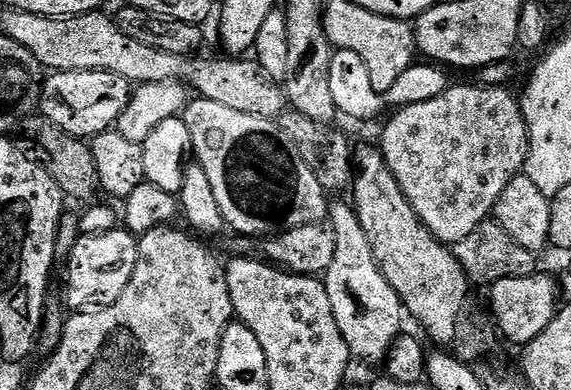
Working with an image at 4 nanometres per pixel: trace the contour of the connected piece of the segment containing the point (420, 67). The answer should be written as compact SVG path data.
M335 49L330 58L330 95L334 98L334 106L341 117L349 116L352 120L372 120L375 116L385 115L384 107L392 104L393 109L405 108L418 102L430 102L430 98L438 98L450 87L450 80L444 77L445 69L432 62L414 62L406 70L406 74L398 77L398 82L390 86L390 90L378 93L370 86L370 74L366 62L354 54L354 50Z

